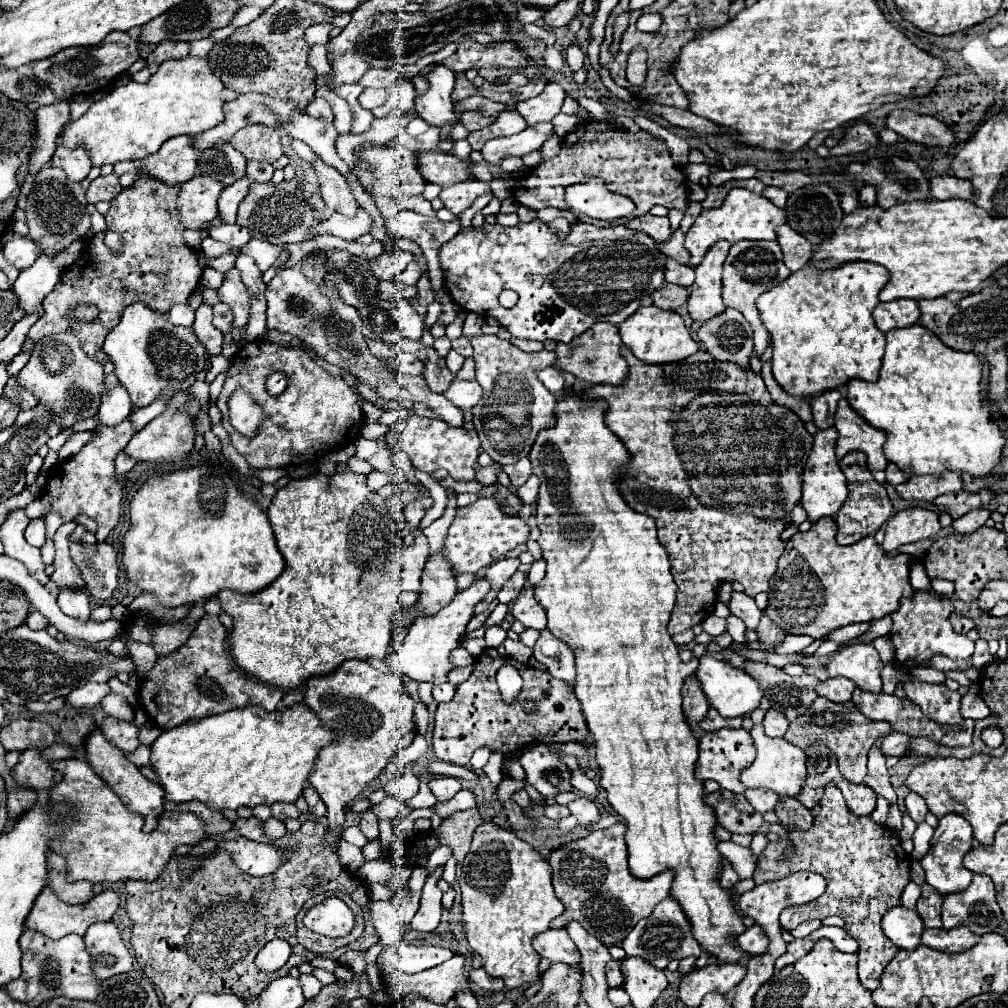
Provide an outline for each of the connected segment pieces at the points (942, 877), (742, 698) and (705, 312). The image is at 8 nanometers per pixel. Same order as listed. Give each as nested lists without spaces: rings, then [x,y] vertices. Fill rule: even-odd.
[[[944,815],[930,841],[930,851],[922,859],[926,881],[942,895],[964,891],[974,877],[974,873],[962,865],[962,859],[970,849],[972,849],[972,825],[962,815]]]
[[[702,655],[698,661],[698,667],[694,671],[694,677],[698,679],[698,683],[702,685],[702,691],[708,699],[708,703],[712,707],[716,707],[716,711],[722,717],[738,717],[738,715],[746,715],[752,713],[762,699],[762,691],[756,685],[756,681],[752,681],[752,677],[748,677],[748,673],[744,673],[742,669],[736,669],[732,665],[728,665],[726,661],[720,661],[712,655]]]
[[[716,241],[708,253],[704,255],[702,263],[696,267],[696,281],[690,287],[690,299],[688,299],[688,311],[690,317],[696,321],[708,321],[708,317],[714,317],[716,313],[724,311],[722,303],[722,265],[726,261],[730,243],[728,241]]]

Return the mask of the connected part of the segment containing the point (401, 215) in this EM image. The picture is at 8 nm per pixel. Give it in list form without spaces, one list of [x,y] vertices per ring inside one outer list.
[[[402,209],[398,211],[392,219],[386,219],[386,227],[396,235],[396,237],[406,237],[406,239],[412,239],[420,245],[426,261],[428,261],[428,273],[430,273],[430,281],[432,281],[432,289],[436,293],[436,301],[440,301],[444,305],[444,311],[440,315],[440,323],[448,325],[452,319],[454,319],[454,313],[458,311],[458,305],[452,301],[452,297],[446,293],[444,289],[444,273],[442,273],[442,267],[440,267],[440,259],[438,259],[438,251],[440,247],[450,241],[458,231],[460,231],[460,223],[454,219],[450,223],[444,223],[440,221],[438,217],[426,217],[426,215],[420,215],[416,211],[410,211],[410,209]]]

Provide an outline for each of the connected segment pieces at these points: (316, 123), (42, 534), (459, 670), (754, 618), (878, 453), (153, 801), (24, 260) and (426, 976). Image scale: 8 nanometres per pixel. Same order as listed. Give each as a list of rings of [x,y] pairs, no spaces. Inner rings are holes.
[[[298,113],[294,117],[294,121],[288,125],[282,125],[282,129],[290,137],[304,141],[324,163],[334,167],[338,173],[342,173],[342,175],[350,173],[350,167],[336,153],[334,141],[336,141],[338,133],[332,123],[328,123],[324,119],[314,119],[306,113]]]
[[[32,519],[26,529],[26,541],[34,547],[42,547],[46,543],[46,527],[42,519]]]
[[[468,665],[468,667],[454,667],[448,671],[448,683],[452,685],[460,685],[462,681],[466,681],[470,677],[470,673],[474,671],[474,665]]]
[[[734,593],[728,607],[736,617],[740,617],[746,623],[746,627],[758,627],[762,611],[756,607],[752,597],[748,597],[746,593]]]
[[[842,397],[838,401],[836,411],[836,423],[838,429],[838,441],[836,441],[836,459],[842,459],[848,451],[862,451],[868,457],[868,469],[870,471],[882,471],[886,469],[888,461],[884,457],[884,443],[886,433],[882,429],[872,427],[866,419],[862,419]]]
[[[96,727],[84,743],[86,749],[86,761],[90,765],[94,765],[96,773],[100,773],[100,777],[104,777],[104,781],[108,781],[108,785],[112,785],[112,789],[116,789],[116,793],[120,793],[120,799],[136,813],[140,813],[144,817],[144,831],[150,831],[156,827],[156,819],[164,809],[164,789],[152,781],[148,781],[140,769],[128,761],[126,753],[122,749],[118,749],[114,743],[110,743],[102,731]]]
[[[14,235],[10,241],[6,241],[2,251],[4,251],[4,257],[18,269],[30,267],[40,255],[36,243],[30,237],[22,237],[22,235]]]
[[[454,955],[452,959],[448,959],[446,963],[432,967],[428,971],[416,973],[416,975],[390,975],[384,973],[388,977],[388,981],[396,983],[396,989],[400,989],[404,995],[408,995],[410,991],[420,993],[424,999],[434,1001],[434,1003],[448,1003],[458,989],[470,989],[472,983],[464,981],[466,977],[458,971],[464,967],[464,957],[462,955]]]

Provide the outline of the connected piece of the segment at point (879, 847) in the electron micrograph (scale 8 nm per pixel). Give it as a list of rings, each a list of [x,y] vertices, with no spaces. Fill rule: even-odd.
[[[828,785],[820,801],[812,829],[792,831],[790,841],[796,847],[796,853],[790,859],[784,857],[784,839],[766,845],[766,849],[758,857],[758,865],[752,877],[754,883],[758,885],[784,879],[788,873],[796,871],[814,871],[826,877],[826,893],[812,903],[786,907],[780,915],[780,923],[784,929],[796,929],[800,923],[808,919],[822,921],[828,915],[842,917],[846,921],[846,933],[858,943],[860,981],[862,985],[866,985],[866,989],[874,991],[880,983],[880,973],[884,965],[888,965],[888,961],[894,957],[894,951],[898,949],[892,941],[888,941],[888,937],[884,937],[880,919],[888,909],[900,905],[900,895],[904,887],[910,883],[910,861],[900,847],[898,835],[886,825],[878,825],[870,817],[856,817],[846,807],[840,789]]]

